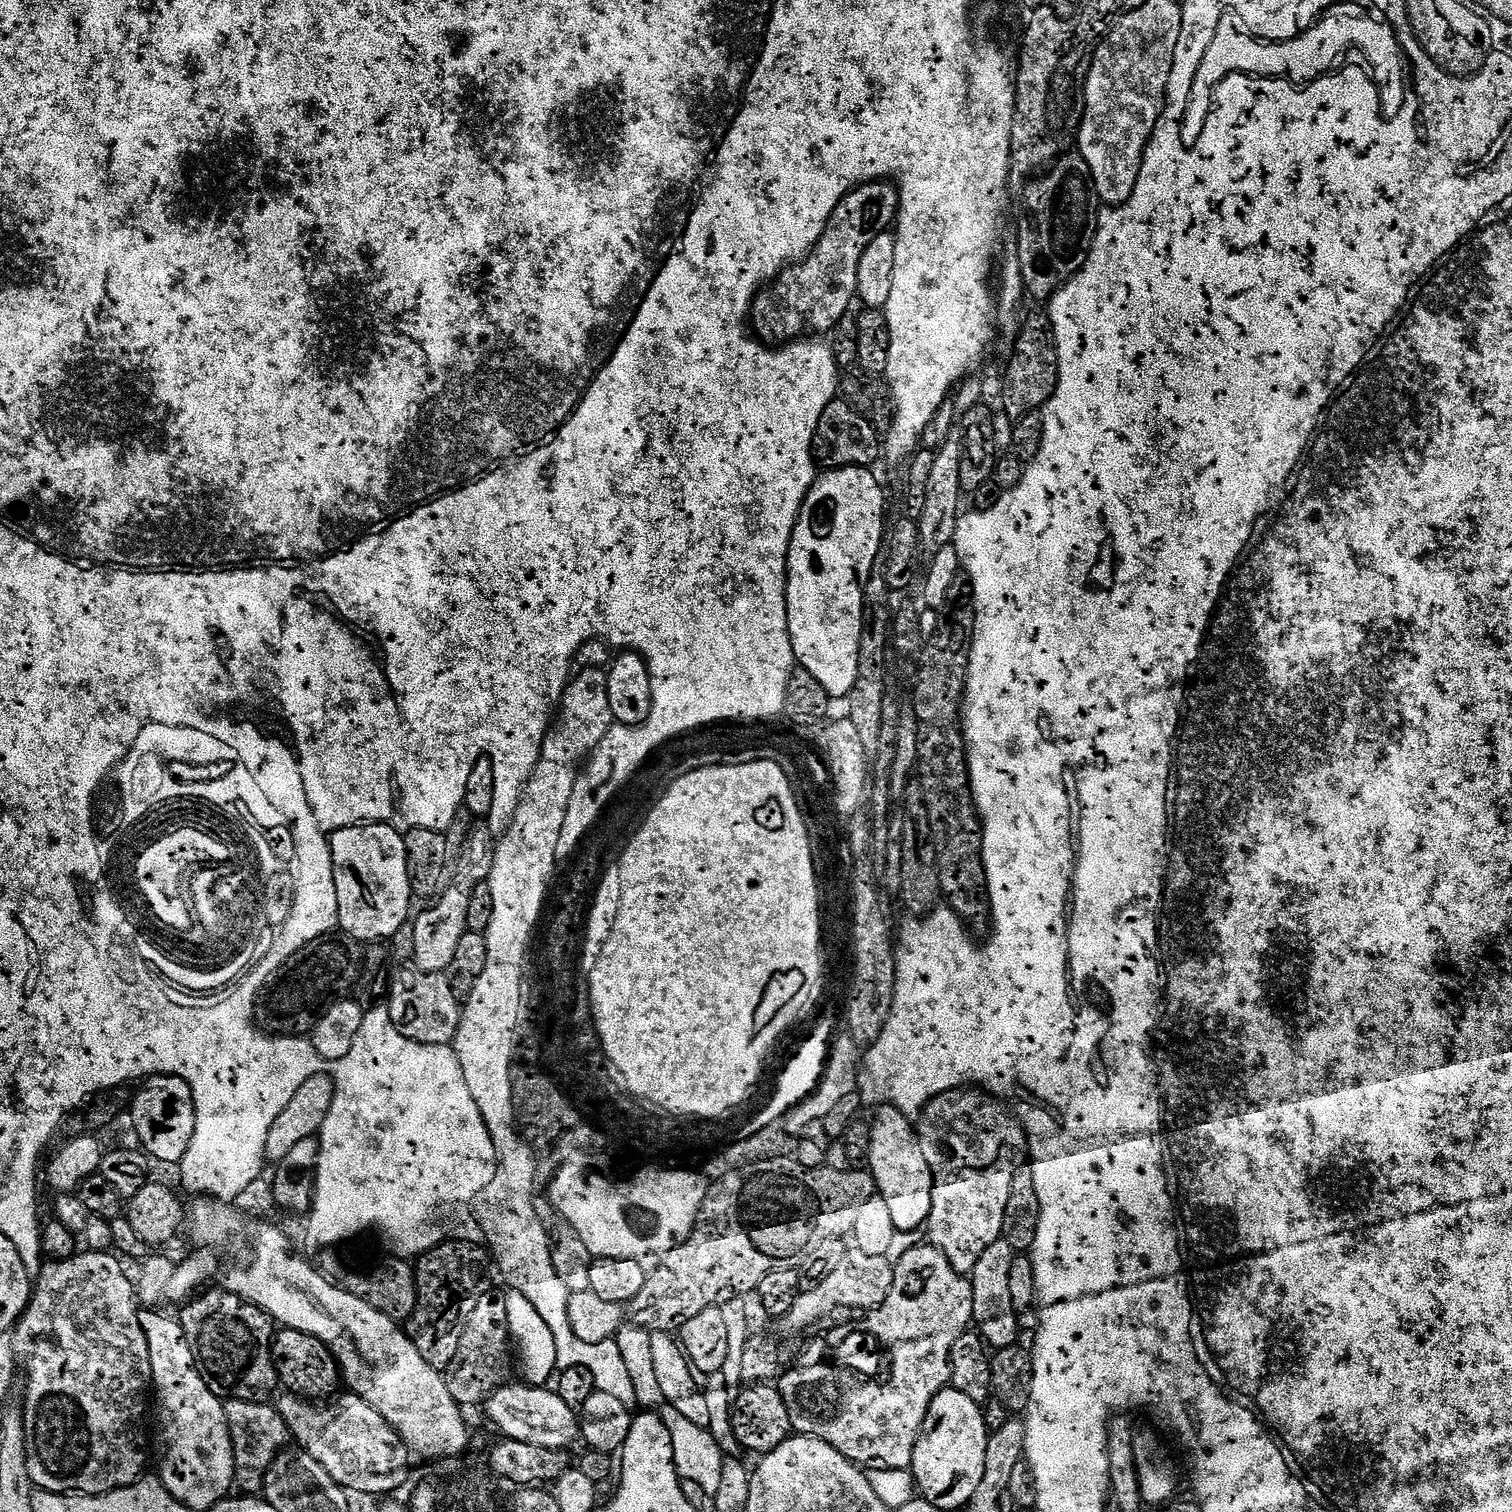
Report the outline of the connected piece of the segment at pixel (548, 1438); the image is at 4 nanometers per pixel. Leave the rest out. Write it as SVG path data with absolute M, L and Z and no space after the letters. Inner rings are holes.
M524 1382L509 1383L499 1388L486 1401L488 1416L496 1423L501 1437L526 1442L534 1446L547 1448L571 1449L571 1444L577 1442L581 1435L581 1421L578 1412L566 1404L556 1390L547 1387L531 1387Z

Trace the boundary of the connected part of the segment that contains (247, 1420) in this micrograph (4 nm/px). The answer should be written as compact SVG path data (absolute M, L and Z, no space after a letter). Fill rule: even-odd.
M224 1400L224 1413L228 1429L232 1435L234 1450L234 1484L241 1493L256 1494L264 1487L268 1467L280 1453L281 1448L289 1443L290 1433L286 1422L276 1413L271 1403L248 1402L246 1400Z

